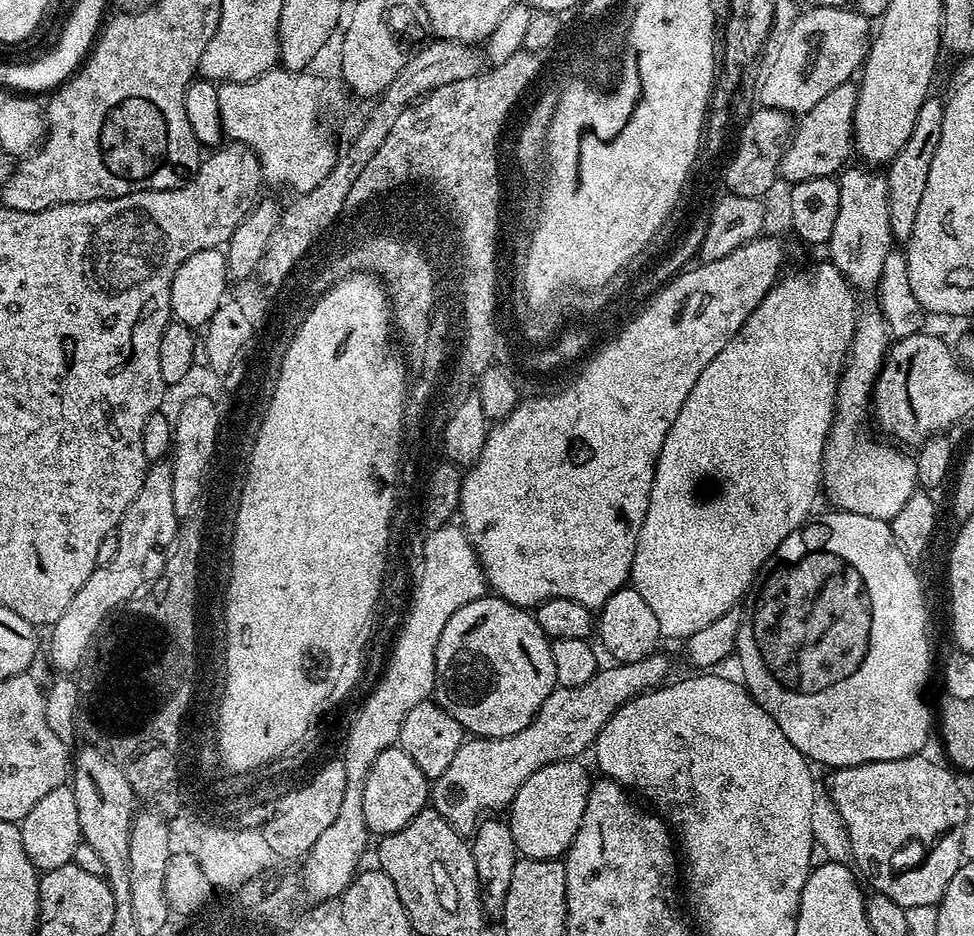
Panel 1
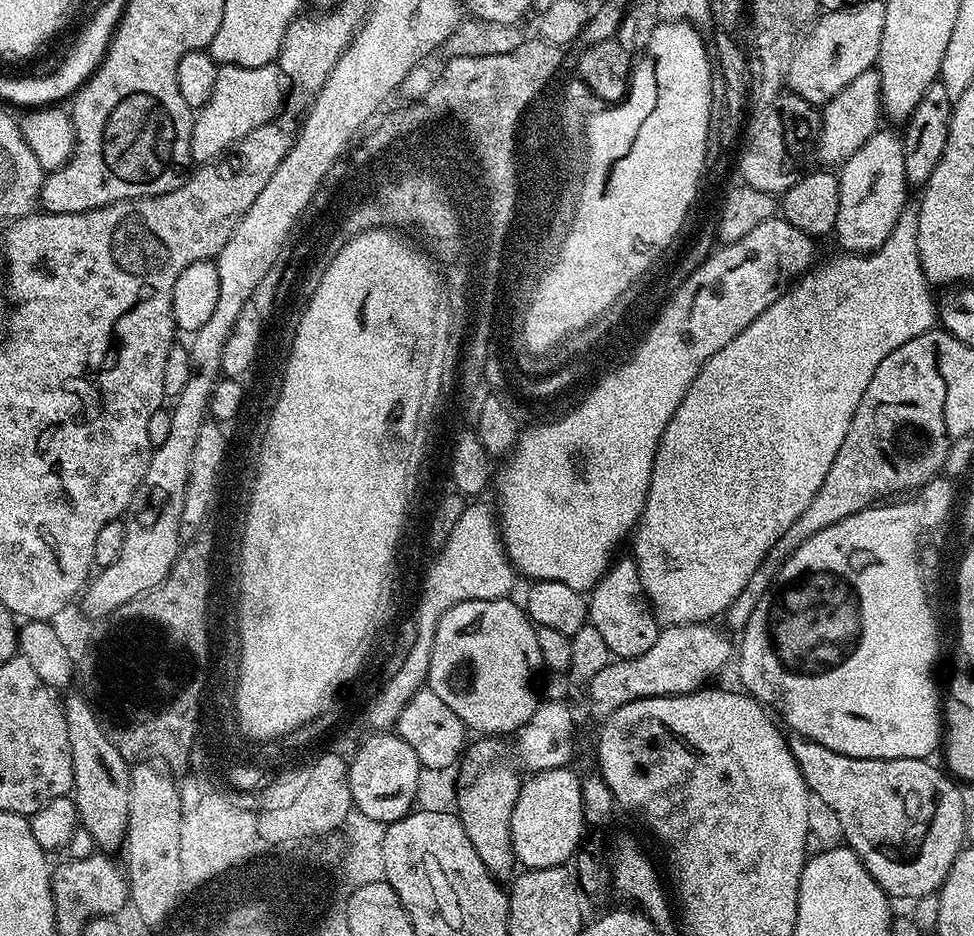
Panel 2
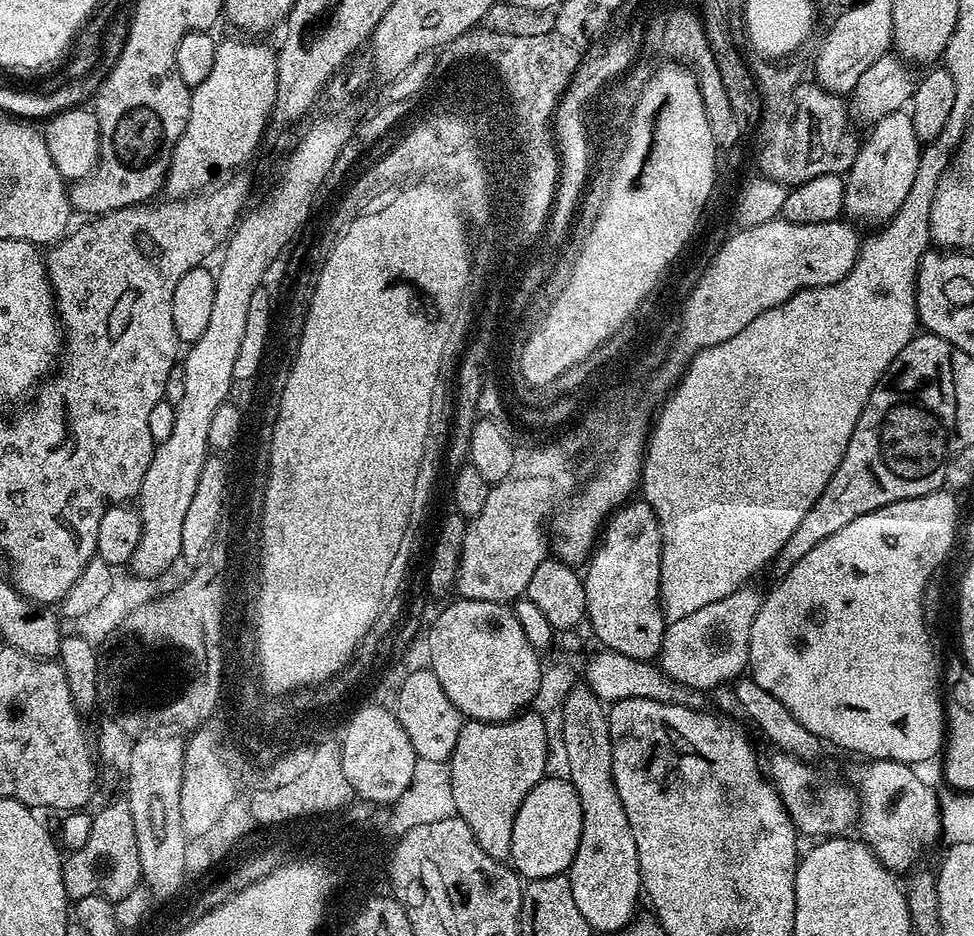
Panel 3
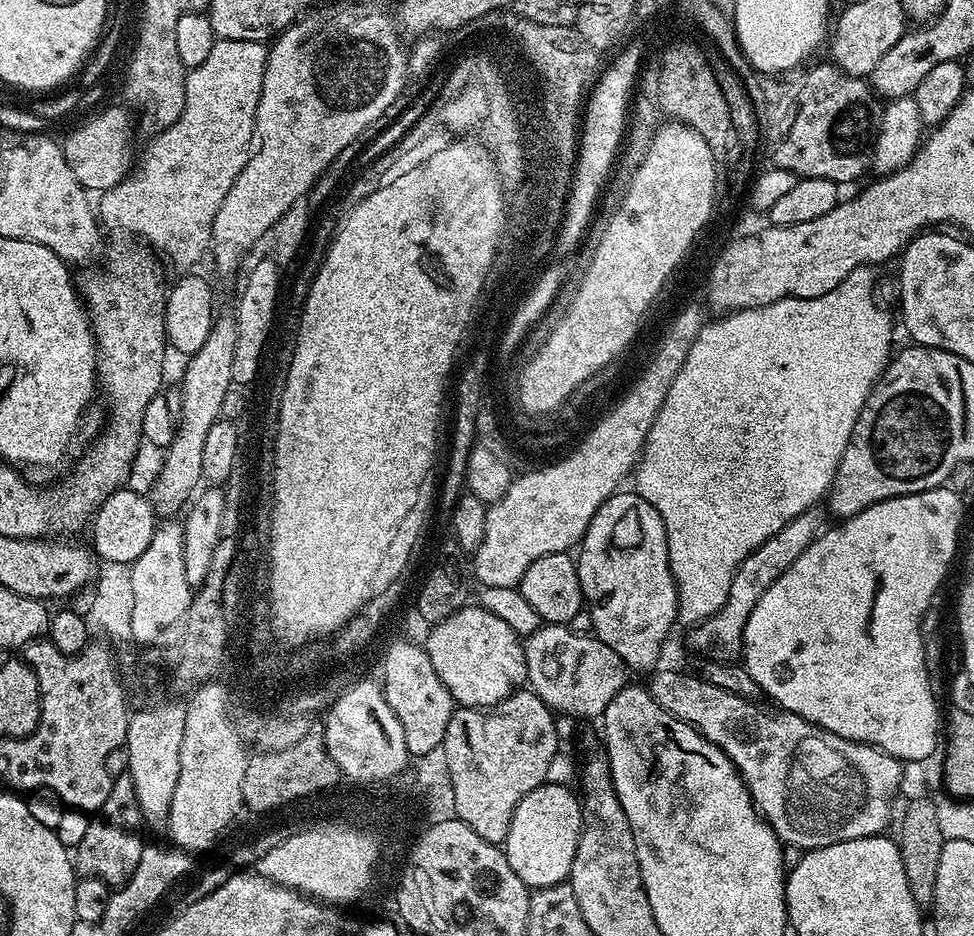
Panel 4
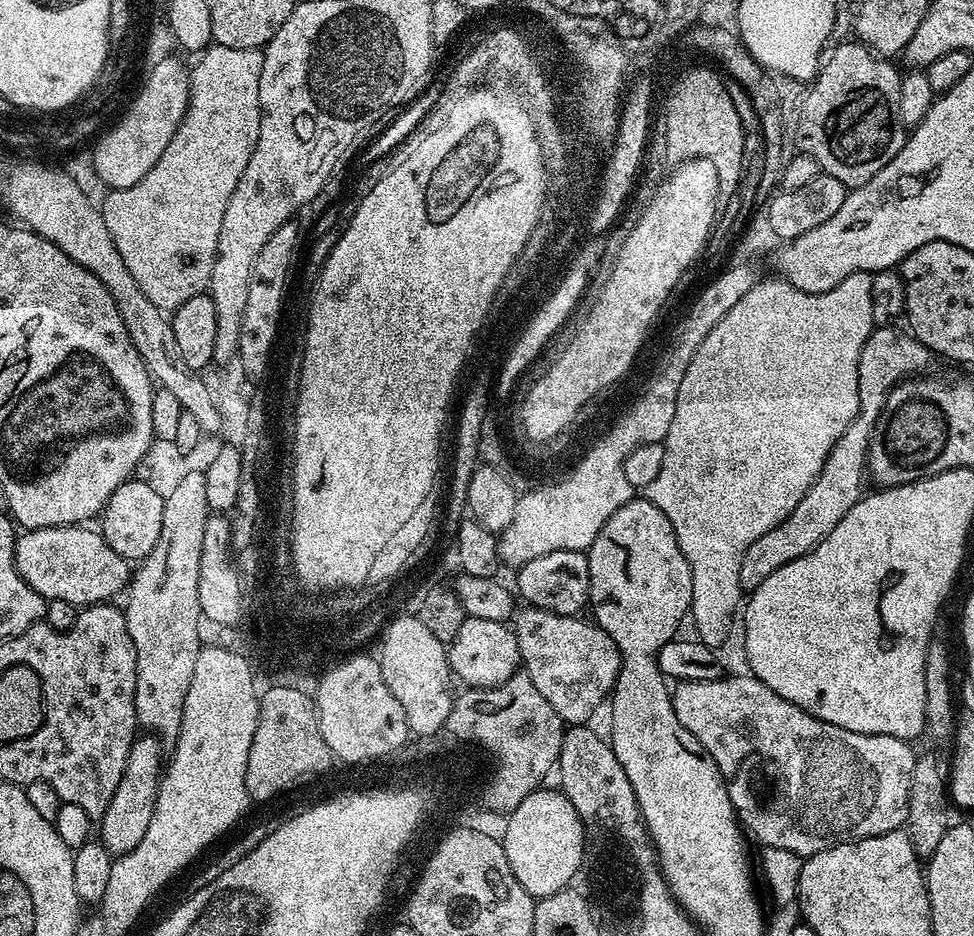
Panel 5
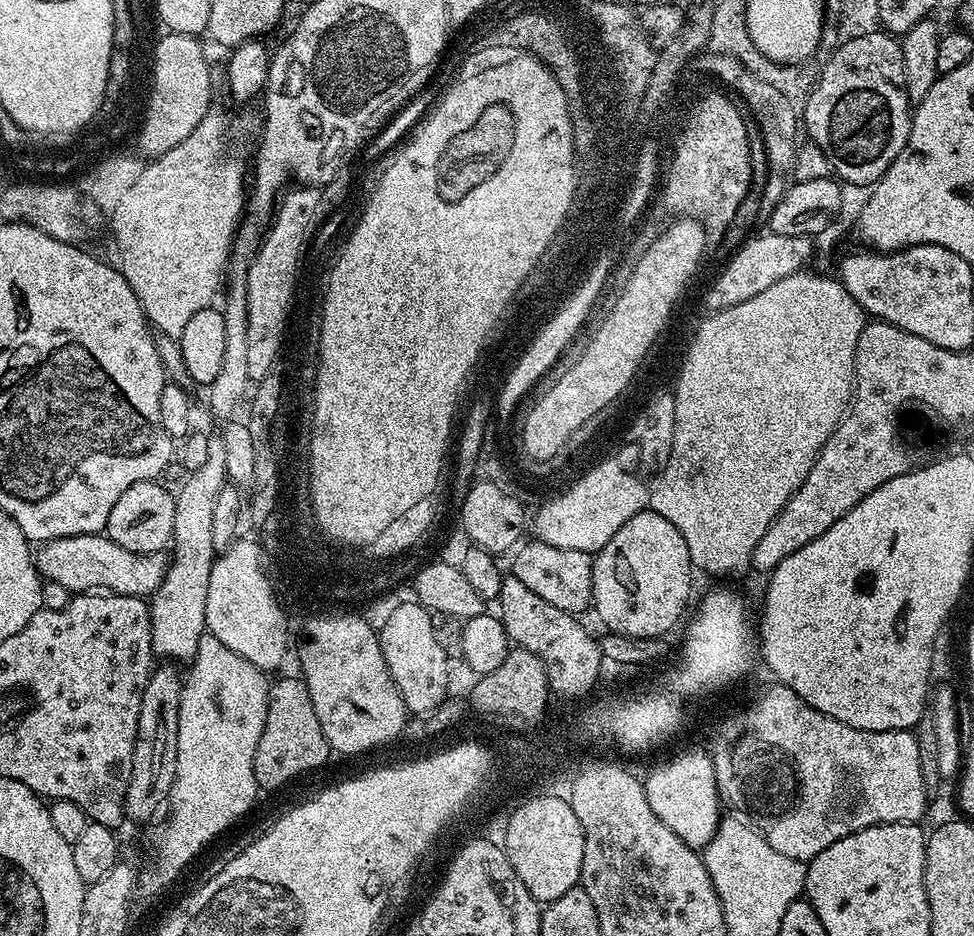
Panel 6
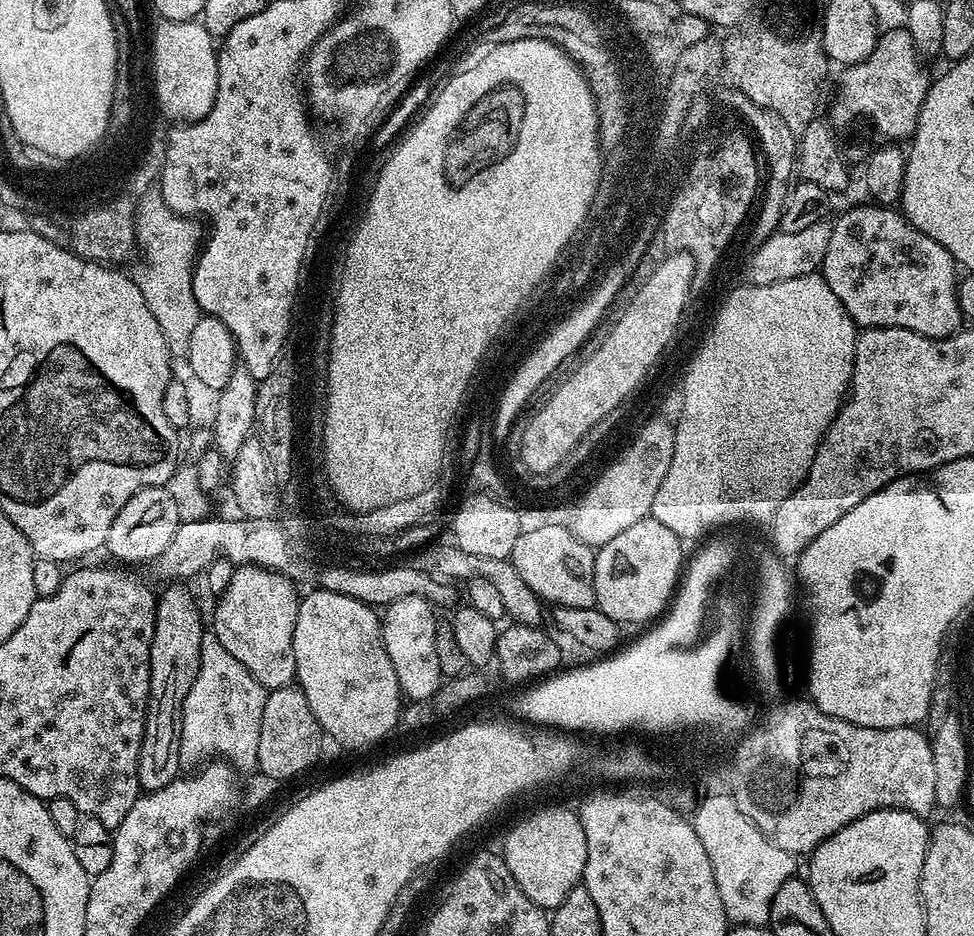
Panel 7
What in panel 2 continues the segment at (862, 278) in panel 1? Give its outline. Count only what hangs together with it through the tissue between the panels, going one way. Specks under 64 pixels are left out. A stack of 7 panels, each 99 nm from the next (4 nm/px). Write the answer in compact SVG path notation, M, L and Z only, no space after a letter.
M878 130L845 164L839 165L840 189L838 190L838 222L834 240L841 244L848 254L863 254L878 250L886 238L890 238L890 230L894 230L894 222L903 214L909 203L909 183L906 178L906 162L902 162L904 142L899 135Z

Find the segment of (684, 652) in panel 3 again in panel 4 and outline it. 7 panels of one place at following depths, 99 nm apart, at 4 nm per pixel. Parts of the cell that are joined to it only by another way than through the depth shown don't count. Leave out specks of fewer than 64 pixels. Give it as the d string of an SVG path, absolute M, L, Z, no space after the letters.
M819 507L807 508L805 512L798 514L798 518L794 518L786 526L782 526L782 530L778 530L778 534L766 538L766 542L762 542L762 546L758 546L758 550L751 552L741 562L734 582L730 586L727 602L713 616L701 624L695 625L689 631L692 633L689 634L688 640L692 643L694 651L701 652L701 657L732 662L741 655L744 647L744 627L754 606L758 606L758 598L762 598L762 594L766 590L770 590L770 586L774 586L774 582L778 582L780 575L790 566L794 566L796 559L808 549L817 536L821 535L822 529L825 527L825 513L823 511L820 513L820 511Z

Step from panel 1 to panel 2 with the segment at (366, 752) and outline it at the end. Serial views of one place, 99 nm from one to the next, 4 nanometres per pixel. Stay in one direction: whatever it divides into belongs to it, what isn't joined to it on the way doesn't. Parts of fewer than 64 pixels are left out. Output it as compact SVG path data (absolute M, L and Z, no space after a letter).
M472 502L465 506L462 518L458 518L454 530L450 530L450 538L446 538L446 542L439 545L444 554L437 560L436 567L428 578L423 607L420 607L419 640L412 649L412 656L408 657L407 664L404 664L404 668L397 667L400 674L392 680L387 692L380 696L376 707L373 708L372 721L376 730L391 729L398 714L402 714L406 702L427 685L432 653L432 630L437 629L435 620L440 616L440 612L444 612L443 608L453 608L458 602L507 597L511 593L508 591L515 586L516 580L518 581L518 573L508 560L508 550L504 547L500 534L497 513L491 503L480 503L484 502Z

